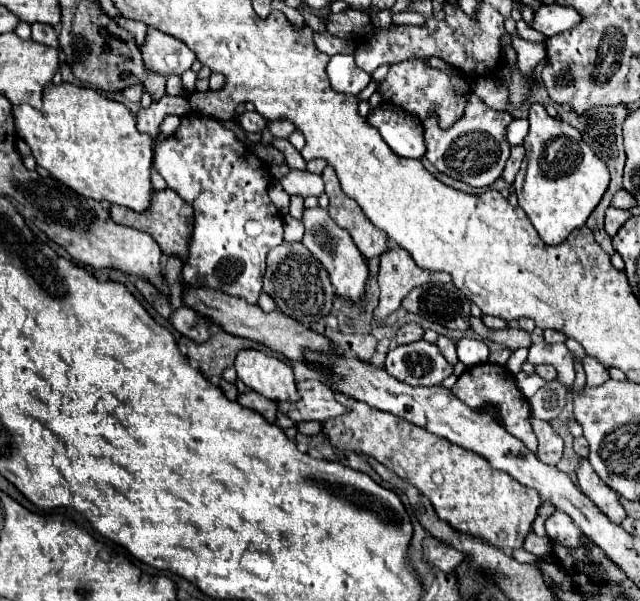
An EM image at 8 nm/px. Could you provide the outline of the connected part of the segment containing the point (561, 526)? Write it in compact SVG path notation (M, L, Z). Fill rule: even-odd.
M556 510L551 519L545 521L545 529L547 529L547 537L551 541L557 541L559 545L567 547L567 549L577 549L577 547L585 547L585 535L579 533L577 525L571 521L571 517Z

